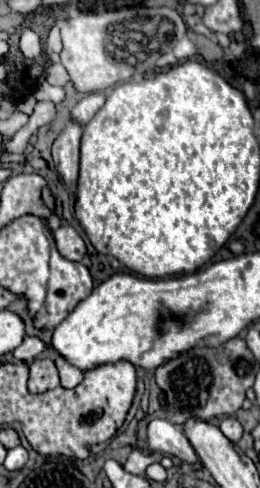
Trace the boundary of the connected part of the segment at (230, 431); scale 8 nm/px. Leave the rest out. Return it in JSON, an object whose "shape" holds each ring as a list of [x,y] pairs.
{"shape":[[[226,417],[222,423],[220,423],[220,431],[230,439],[230,441],[240,441],[242,439],[242,425],[234,419],[234,417]]]}

